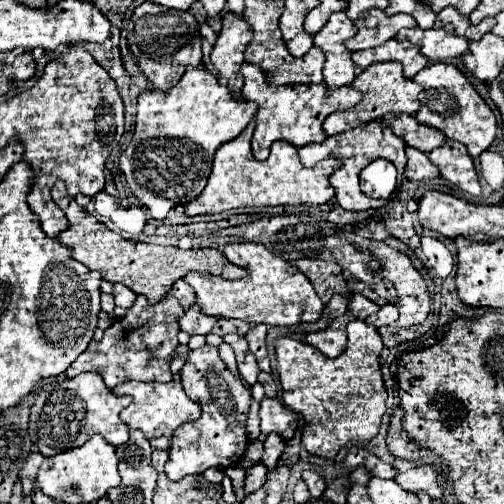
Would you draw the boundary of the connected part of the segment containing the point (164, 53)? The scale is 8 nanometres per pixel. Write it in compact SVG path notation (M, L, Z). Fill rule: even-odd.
M143 2L135 8L129 20L127 42L141 72L157 90L169 90L175 82L181 80L187 66L201 64L199 24L189 12L175 12L155 2Z

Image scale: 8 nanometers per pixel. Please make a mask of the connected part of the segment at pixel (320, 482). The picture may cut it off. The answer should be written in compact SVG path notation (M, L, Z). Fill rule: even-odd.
M303 472L303 480L305 480L307 488L309 488L311 498L319 500L321 494L323 494L323 490L325 490L325 480L319 474L315 474L315 472Z

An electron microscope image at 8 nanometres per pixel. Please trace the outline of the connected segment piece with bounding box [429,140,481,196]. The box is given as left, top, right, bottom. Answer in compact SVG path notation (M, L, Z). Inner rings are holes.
M447 140L443 146L429 152L429 160L439 168L441 176L471 196L481 194L481 184L475 172L473 158L467 152L465 144Z

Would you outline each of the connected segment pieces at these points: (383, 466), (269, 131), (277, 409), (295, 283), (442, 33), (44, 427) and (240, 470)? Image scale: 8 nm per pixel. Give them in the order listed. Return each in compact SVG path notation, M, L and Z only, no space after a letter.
M380 461L372 470L370 470L370 474L373 477L394 479L397 474L397 470L391 466L391 464Z
M251 64L241 66L243 74L243 98L257 104L257 126L251 138L251 152L255 160L265 160L269 156L269 146L277 140L285 140L297 148L311 144L311 142L323 142L327 136L321 128L323 120L337 112L337 110L349 110L359 104L361 94L353 90L351 86L335 88L331 94L327 92L325 84L287 84L287 86L271 86L265 82L265 74L261 68L255 68Z
M263 398L259 418L263 434L277 432L283 440L291 440L297 430L297 414L285 408L277 398Z
M229 244L225 256L247 270L247 276L237 282L221 280L219 276L205 272L189 272L183 280L195 290L195 304L209 316L217 318L237 318L249 324L269 324L269 326L293 326L299 322L317 322L323 312L323 302L313 290L311 282L299 268L273 256L263 244Z
M443 26L441 30L413 30L413 42L417 42L423 56L431 62L445 62L449 58L463 56L467 52L467 40L461 36L455 36L451 32L451 26Z
M83 372L75 378L65 378L63 382L55 384L53 380L43 382L41 390L35 392L35 402L31 406L31 442L43 456L55 456L59 452L81 446L95 434L101 434L113 446L121 446L129 440L129 430L119 420L119 412L129 404L131 396L113 396L103 378L95 372Z
M238 464L227 468L225 473L231 478L233 482L233 487L237 495L237 501L242 502L245 498L245 493L243 490L246 475L245 469L241 464Z

